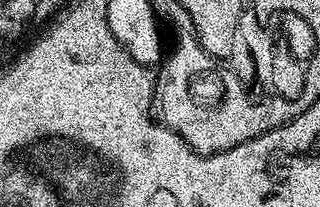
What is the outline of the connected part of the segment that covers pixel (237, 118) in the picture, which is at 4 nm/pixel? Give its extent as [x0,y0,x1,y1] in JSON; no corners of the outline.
[156,83,299,156]

